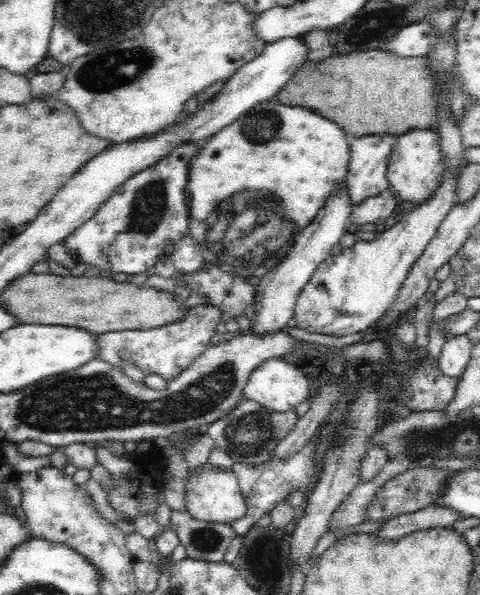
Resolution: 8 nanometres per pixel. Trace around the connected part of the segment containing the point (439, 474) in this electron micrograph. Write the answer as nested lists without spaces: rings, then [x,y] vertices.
[[[415,468],[408,469],[398,476],[384,482],[384,485],[376,491],[375,497],[367,507],[367,516],[364,522],[381,522],[393,520],[402,514],[417,512],[422,508],[427,508],[428,504],[433,504],[443,497],[444,480],[446,472],[436,470],[436,468]]]

